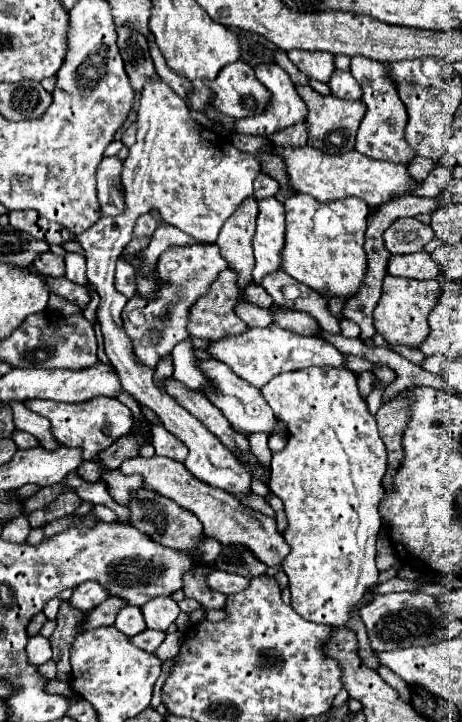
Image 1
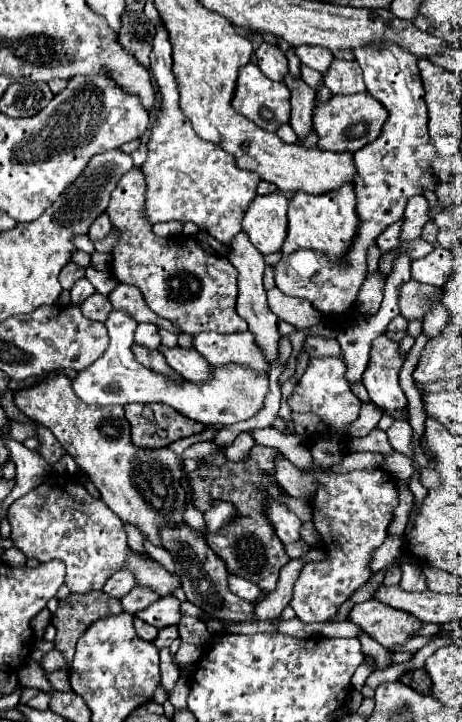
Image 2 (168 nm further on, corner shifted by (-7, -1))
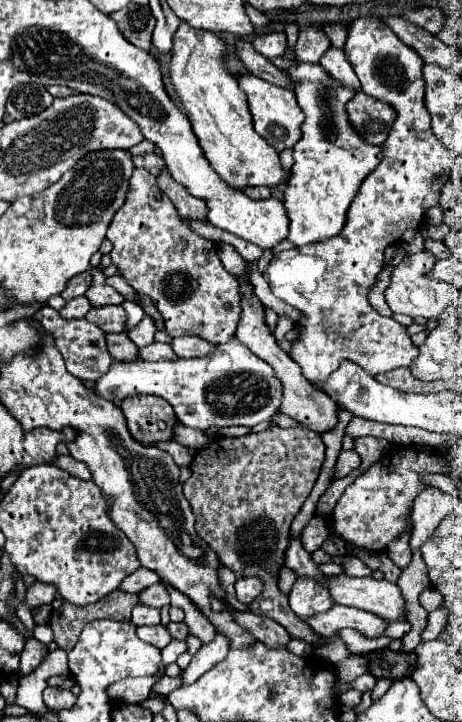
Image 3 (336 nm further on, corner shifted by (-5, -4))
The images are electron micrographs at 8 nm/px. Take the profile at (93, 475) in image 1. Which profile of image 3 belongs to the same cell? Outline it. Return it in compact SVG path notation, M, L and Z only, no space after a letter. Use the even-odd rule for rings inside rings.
M137 394L121 402L121 410L127 418L127 426L133 438L141 444L155 444L171 440L177 418L173 416L171 404L159 396Z

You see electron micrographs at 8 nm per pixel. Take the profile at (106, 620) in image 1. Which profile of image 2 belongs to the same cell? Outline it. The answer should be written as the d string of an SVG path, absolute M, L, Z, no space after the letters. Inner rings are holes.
M133 587L133 589L121 599L121 605L123 605L123 611L125 611L125 613L135 615L135 613L143 611L145 607L149 607L151 603L155 603L155 601L157 601L157 597L155 597L149 589L137 589L137 587Z

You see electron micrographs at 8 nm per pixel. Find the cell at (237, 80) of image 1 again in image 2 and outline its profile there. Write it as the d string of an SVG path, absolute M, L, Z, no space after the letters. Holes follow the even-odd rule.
M247 63L245 67L239 69L237 87L235 87L235 95L233 95L233 99L231 99L231 107L233 107L237 113L241 113L241 115L245 115L247 119L251 119L257 127L275 133L281 123L289 121L289 113L291 113L289 97L291 97L291 91L287 89L287 85L271 81L269 77L263 75L263 71L261 71L255 63Z

